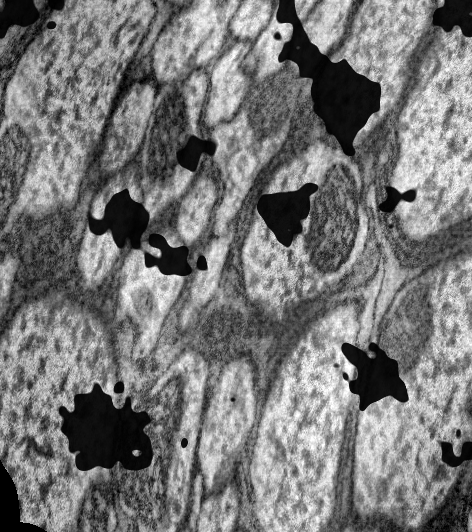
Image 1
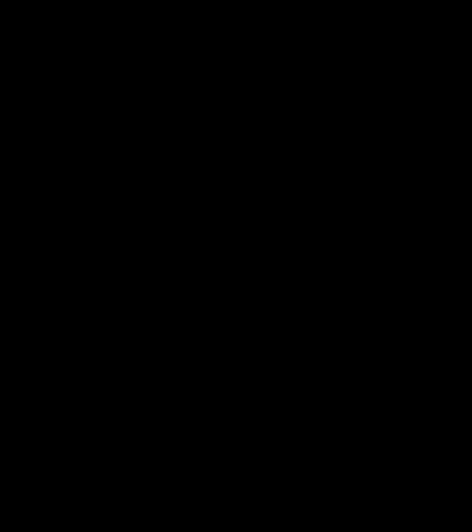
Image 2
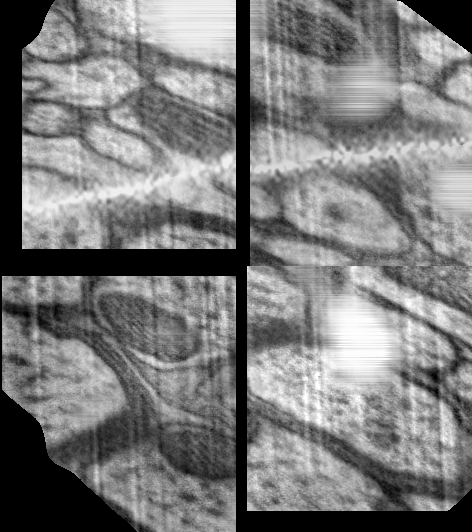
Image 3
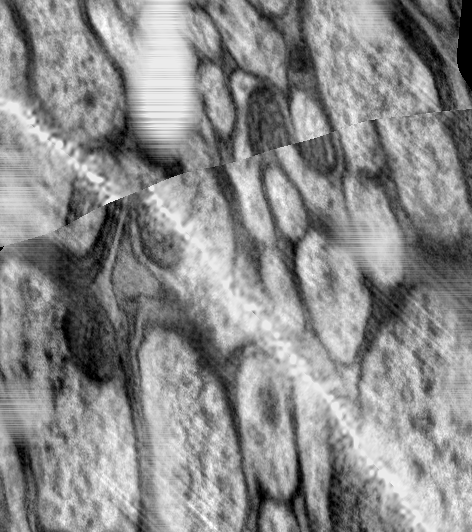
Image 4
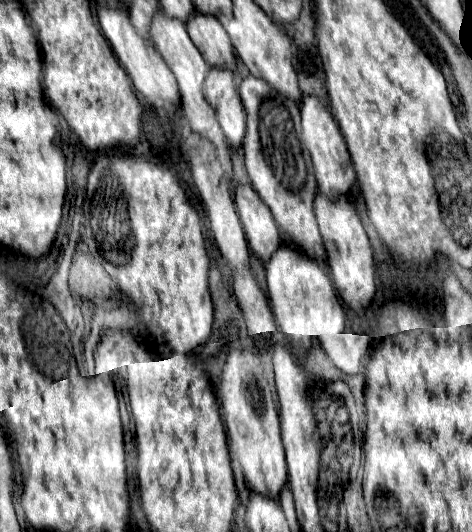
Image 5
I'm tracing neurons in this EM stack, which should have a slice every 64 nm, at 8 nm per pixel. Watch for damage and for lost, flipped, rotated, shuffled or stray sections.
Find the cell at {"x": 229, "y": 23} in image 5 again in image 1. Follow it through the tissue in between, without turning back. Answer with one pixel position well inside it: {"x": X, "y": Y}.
{"x": 194, "y": 36}

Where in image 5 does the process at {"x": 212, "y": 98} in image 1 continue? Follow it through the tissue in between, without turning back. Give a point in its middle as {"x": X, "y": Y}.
{"x": 229, "y": 112}

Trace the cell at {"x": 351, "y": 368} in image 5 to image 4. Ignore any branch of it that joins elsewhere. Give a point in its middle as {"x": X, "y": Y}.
{"x": 335, "y": 292}

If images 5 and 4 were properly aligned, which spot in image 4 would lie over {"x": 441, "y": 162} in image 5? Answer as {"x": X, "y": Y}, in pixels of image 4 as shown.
{"x": 469, "y": 146}

